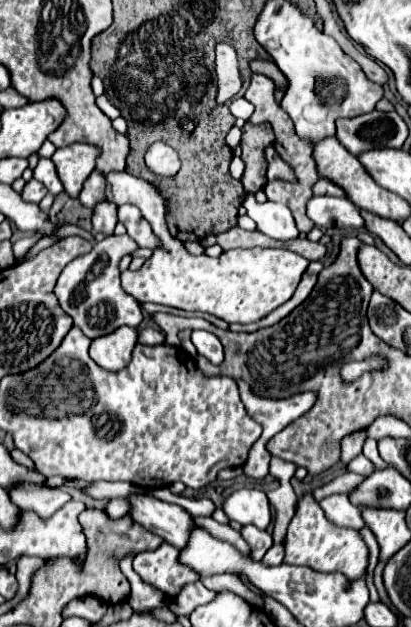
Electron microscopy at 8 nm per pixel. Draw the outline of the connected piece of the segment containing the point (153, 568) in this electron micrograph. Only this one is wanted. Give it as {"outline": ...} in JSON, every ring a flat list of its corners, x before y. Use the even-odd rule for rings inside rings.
{"outline":[[163,543,157,551,145,551,135,557,135,571,147,583,161,587,171,599,181,591,183,585,197,581,197,575,189,567,177,563,177,549,169,543]]}

